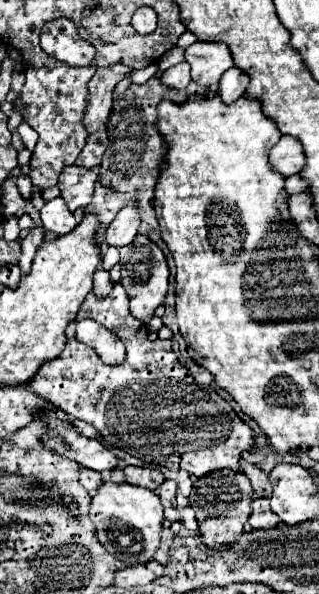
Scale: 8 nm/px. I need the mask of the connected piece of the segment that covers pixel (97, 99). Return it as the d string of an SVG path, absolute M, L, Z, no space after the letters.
M123 64L97 68L93 78L89 80L89 96L87 108L83 114L83 126L87 130L87 142L77 156L77 166L95 170L101 164L101 156L107 146L107 118L113 106L113 88L119 80L129 74L131 68Z

